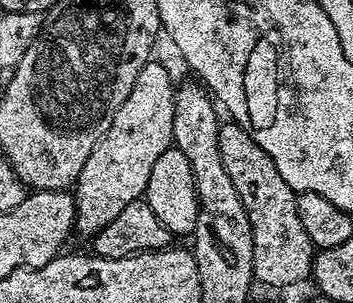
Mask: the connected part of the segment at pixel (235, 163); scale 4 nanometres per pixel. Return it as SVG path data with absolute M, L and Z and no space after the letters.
M225 121L218 132L218 148L222 152L222 164L226 164L226 173L234 180L234 188L238 188L238 196L250 216L250 228L254 240L254 260L252 272L257 283L264 286L296 286L299 282L308 282L314 261L314 247L310 236L306 236L306 228L302 228L302 220L298 220L296 207L296 191L278 176L278 168L274 168L274 160L254 144L237 122Z

